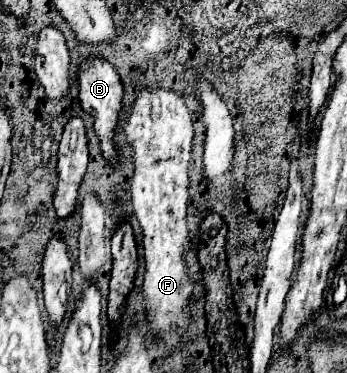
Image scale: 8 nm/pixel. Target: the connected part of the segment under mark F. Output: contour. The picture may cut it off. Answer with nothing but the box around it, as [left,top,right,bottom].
[124,89,192,349]

